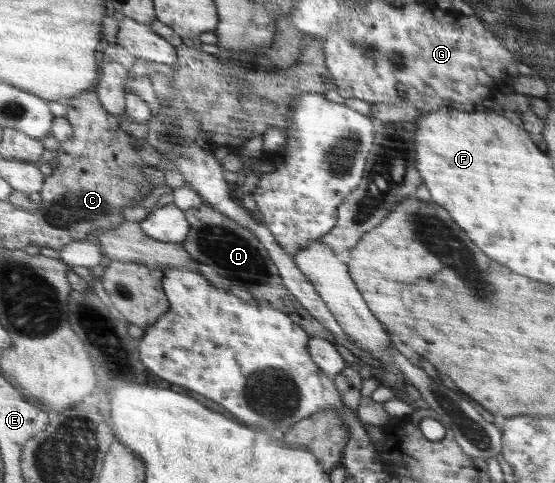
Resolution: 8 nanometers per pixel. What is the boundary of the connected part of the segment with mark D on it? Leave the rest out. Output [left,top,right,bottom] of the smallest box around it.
[181,203,336,345]

